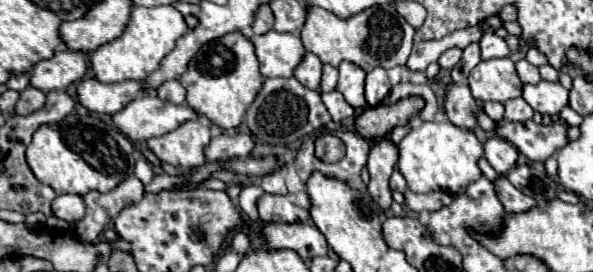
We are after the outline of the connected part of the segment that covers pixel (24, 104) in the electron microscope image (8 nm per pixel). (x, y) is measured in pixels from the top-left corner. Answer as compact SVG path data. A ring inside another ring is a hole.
M27 86L27 90L21 94L17 102L17 114L29 114L35 110L41 110L45 104L45 94L39 88Z

